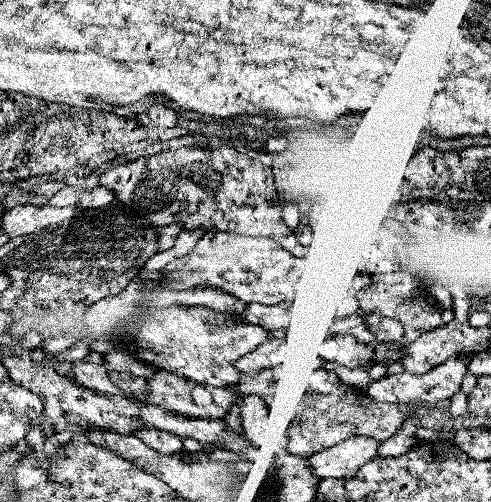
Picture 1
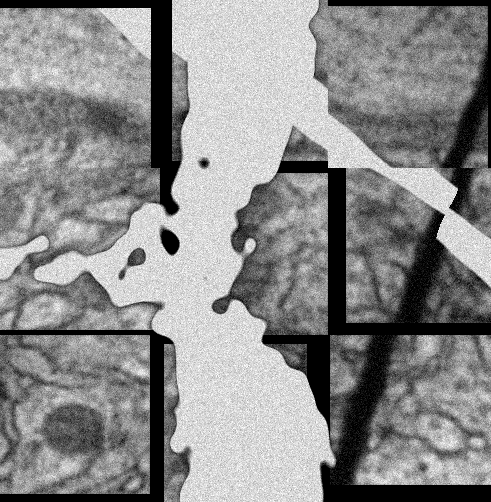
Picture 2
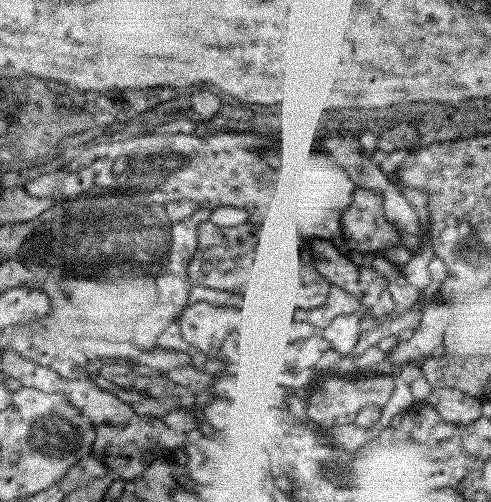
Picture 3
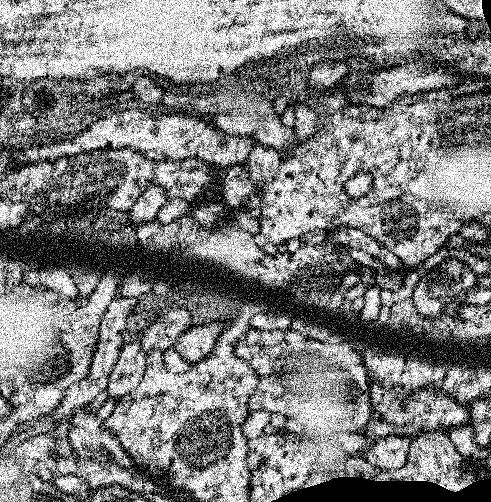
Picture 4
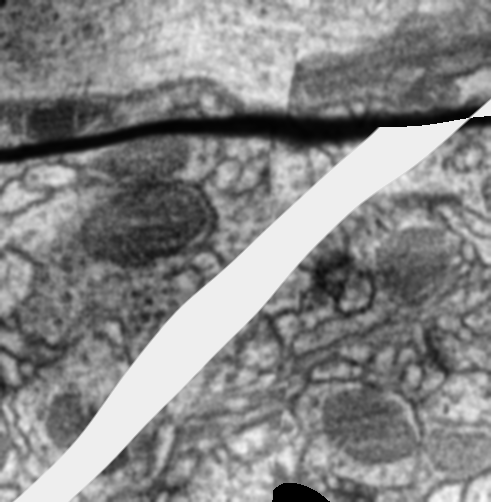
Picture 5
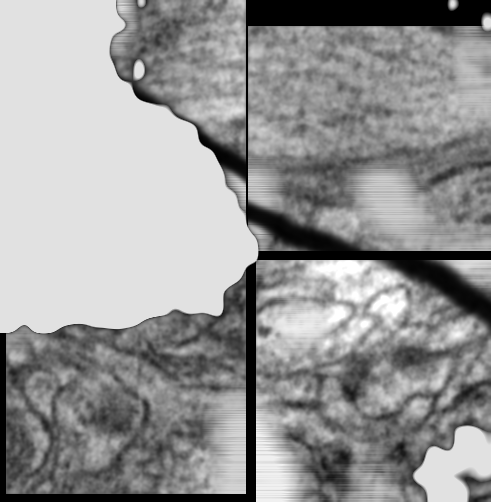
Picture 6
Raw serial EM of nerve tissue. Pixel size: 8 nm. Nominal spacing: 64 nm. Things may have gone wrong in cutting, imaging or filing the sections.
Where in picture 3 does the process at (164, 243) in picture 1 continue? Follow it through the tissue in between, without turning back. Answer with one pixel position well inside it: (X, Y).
(179, 209)

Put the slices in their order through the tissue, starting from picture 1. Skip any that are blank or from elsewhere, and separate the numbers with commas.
1, 6, 3, 2, 4, 5

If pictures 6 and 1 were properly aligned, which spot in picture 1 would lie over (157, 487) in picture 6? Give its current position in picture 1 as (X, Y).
(56, 484)

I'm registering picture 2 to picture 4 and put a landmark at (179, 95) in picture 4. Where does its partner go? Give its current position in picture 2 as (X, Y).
(342, 112)

